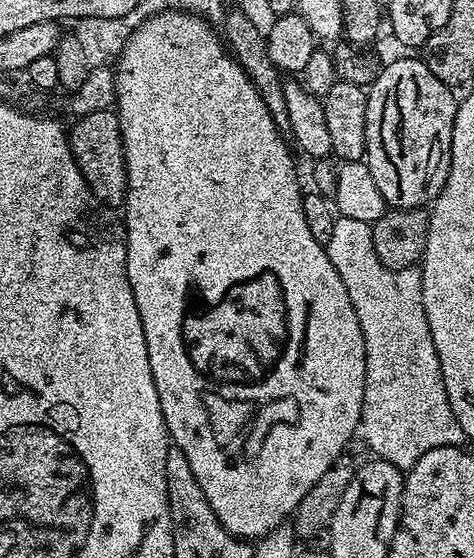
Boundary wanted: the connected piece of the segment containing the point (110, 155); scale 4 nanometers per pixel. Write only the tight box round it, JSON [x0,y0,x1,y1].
[68,110,128,209]

